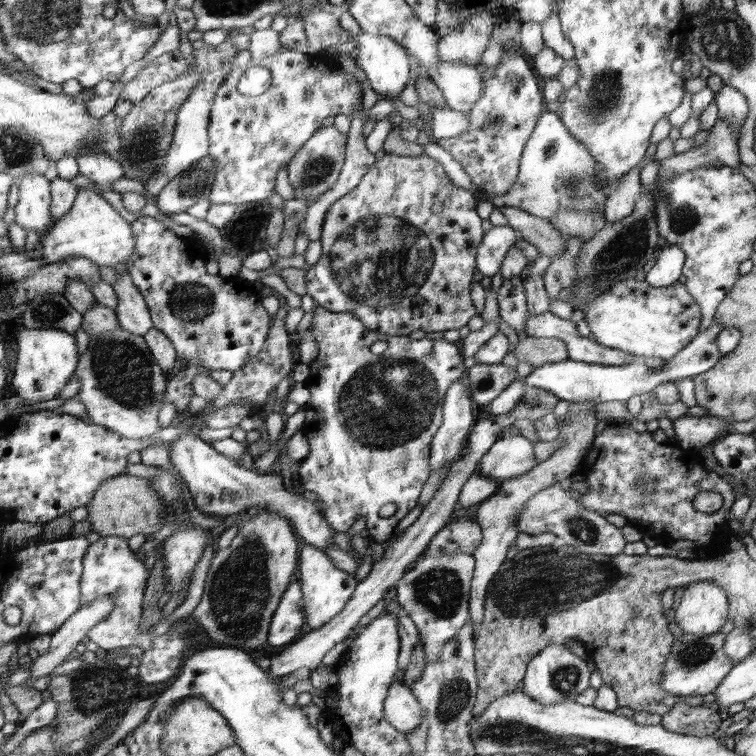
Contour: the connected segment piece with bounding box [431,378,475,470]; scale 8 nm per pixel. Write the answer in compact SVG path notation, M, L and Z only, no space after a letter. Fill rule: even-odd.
M462 378L447 391L443 403L443 424L431 442L432 470L444 468L450 460L460 458L466 446L467 434L475 423L472 396Z

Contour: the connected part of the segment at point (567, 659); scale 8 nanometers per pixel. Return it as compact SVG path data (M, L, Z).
M552 644L544 647L544 650L536 654L535 658L528 663L524 688L527 696L542 705L556 704L566 700L575 700L590 687L591 671L586 661L570 651L564 644Z

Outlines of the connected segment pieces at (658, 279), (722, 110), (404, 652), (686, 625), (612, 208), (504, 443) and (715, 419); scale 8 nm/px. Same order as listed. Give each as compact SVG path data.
M667 243L657 251L654 261L654 266L647 267L645 272L645 280L652 287L667 287L683 279L686 256L680 245Z
M725 83L715 93L714 103L719 116L725 119L736 131L740 131L748 116L748 102L742 92L728 87Z
M392 596L392 599L391 602L386 604L384 614L393 613L393 616L396 616L396 621L398 621L399 636L402 638L402 650L399 652L399 668L404 672L410 662L412 650L419 641L419 631L415 623L410 619L408 612L398 603L396 596Z
M702 580L684 588L680 604L671 614L684 633L710 636L729 622L730 598L724 588Z
M651 158L642 161L640 165L636 165L616 183L613 194L605 201L603 214L606 222L623 220L634 211L636 200L641 194L643 186L640 183L640 171L646 163L651 161Z
M510 426L503 429L491 450L480 460L477 472L499 483L522 476L538 463L534 457L534 443L518 433L516 427Z
M684 414L680 416L680 418L676 418L676 420L672 420L673 428L675 431L675 440L677 440L677 445L682 447L683 449L696 449L700 450L706 447L718 434L726 434L728 432L728 427L726 427L726 424L728 424L729 420L726 420L724 417L719 416L689 416L687 414Z

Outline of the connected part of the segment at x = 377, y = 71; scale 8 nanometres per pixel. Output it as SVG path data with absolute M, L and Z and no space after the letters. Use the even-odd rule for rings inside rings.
M362 33L360 36L349 35L349 40L356 44L356 65L364 71L372 84L372 89L383 96L398 95L410 80L410 56L399 41L384 35Z

